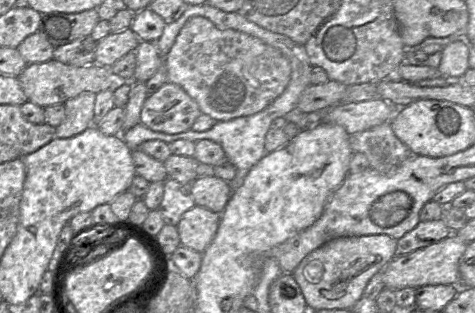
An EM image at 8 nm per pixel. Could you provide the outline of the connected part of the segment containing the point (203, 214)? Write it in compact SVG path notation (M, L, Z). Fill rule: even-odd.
M197 205L186 211L176 225L181 245L202 254L216 234L219 217Z

